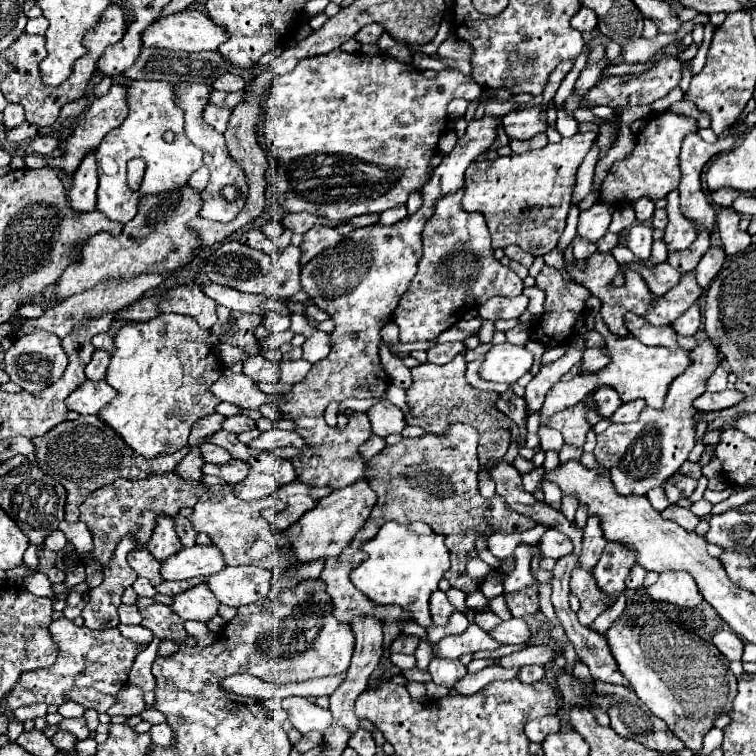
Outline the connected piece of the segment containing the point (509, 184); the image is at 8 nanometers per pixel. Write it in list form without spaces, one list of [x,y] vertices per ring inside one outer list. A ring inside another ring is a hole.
[[[592,131],[578,133],[574,137],[562,139],[560,143],[550,143],[544,149],[534,149],[534,151],[528,151],[522,155],[512,153],[506,157],[498,157],[494,161],[486,159],[482,163],[472,163],[464,175],[466,183],[464,183],[464,197],[460,201],[460,207],[468,213],[478,211],[484,215],[486,223],[490,225],[494,249],[518,245],[532,255],[550,253],[558,245],[558,239],[566,227],[566,215],[572,205],[572,189],[574,189],[574,181],[576,181],[576,169],[580,167],[582,159],[590,151],[594,139],[596,139],[596,133],[592,133]]]

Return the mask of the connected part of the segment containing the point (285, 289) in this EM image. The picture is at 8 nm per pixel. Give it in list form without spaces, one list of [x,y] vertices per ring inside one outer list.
[[[288,245],[286,251],[280,255],[280,259],[274,263],[274,269],[268,273],[268,297],[278,299],[290,299],[296,295],[300,287],[300,249],[294,245]]]

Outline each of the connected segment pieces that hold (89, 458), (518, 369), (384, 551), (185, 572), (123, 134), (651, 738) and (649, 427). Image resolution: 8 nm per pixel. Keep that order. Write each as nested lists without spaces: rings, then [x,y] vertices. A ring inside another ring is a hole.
[[[80,415],[76,421],[62,421],[56,427],[52,427],[46,435],[34,437],[34,453],[40,463],[40,469],[48,471],[58,483],[66,487],[66,521],[76,523],[78,521],[78,507],[84,503],[84,499],[104,487],[110,485],[114,479],[146,479],[150,473],[162,475],[166,471],[174,471],[176,465],[184,459],[188,453],[188,447],[176,451],[176,455],[158,455],[156,459],[132,459],[132,453],[126,451],[124,441],[110,429],[100,423],[98,417],[92,415]]]
[[[492,345],[480,367],[480,379],[494,383],[516,383],[532,367],[532,353],[524,345]]]
[[[390,521],[380,527],[374,539],[362,545],[362,551],[368,553],[368,559],[356,571],[352,571],[352,585],[374,603],[400,605],[404,611],[412,613],[418,625],[422,625],[424,629],[432,627],[428,599],[438,589],[442,575],[450,569],[444,535],[436,535],[426,523],[400,525],[396,521]]]
[[[194,545],[190,549],[180,549],[162,561],[160,575],[164,581],[184,581],[198,575],[210,577],[220,569],[224,569],[224,559],[220,559],[220,551],[216,551],[216,547]]]
[[[118,79],[126,87],[128,117],[124,123],[110,131],[96,149],[98,161],[98,211],[118,223],[128,223],[138,213],[138,201],[142,195],[160,195],[182,189],[190,175],[202,167],[202,151],[190,143],[184,133],[184,111],[174,103],[174,85],[160,81],[126,81]],[[172,131],[174,141],[166,143],[164,133]],[[142,157],[146,161],[146,175],[140,191],[130,191],[126,185],[128,159]]]
[[[596,681],[594,687],[596,687],[596,693],[598,695],[610,695],[612,697],[612,705],[608,709],[608,715],[610,715],[610,721],[612,721],[610,723],[612,729],[620,737],[638,741],[644,747],[656,749],[656,751],[662,751],[662,753],[684,749],[684,743],[680,743],[680,739],[676,739],[672,735],[672,731],[668,731],[668,727],[666,727],[666,723],[662,719],[656,719],[656,715],[652,715],[652,711],[648,711],[648,707],[644,707],[644,703],[638,699],[638,695],[630,687],[610,685],[610,683],[604,683],[604,681]]]
[[[712,339],[698,343],[690,353],[690,359],[692,363],[688,371],[674,379],[668,391],[668,399],[660,411],[646,407],[636,423],[610,425],[604,433],[598,435],[594,457],[598,465],[610,471],[612,483],[620,495],[646,495],[650,489],[660,487],[680,469],[692,451],[696,437],[696,409],[692,407],[692,401],[706,391],[706,381],[718,367],[720,359],[716,343],[712,343]]]

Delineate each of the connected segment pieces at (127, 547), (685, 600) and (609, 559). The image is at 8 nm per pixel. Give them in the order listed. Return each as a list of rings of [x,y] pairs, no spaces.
[[[126,535],[124,539],[120,539],[114,557],[112,557],[112,565],[116,567],[104,567],[104,581],[90,589],[90,603],[84,607],[82,617],[84,617],[84,627],[88,629],[110,629],[110,627],[118,627],[118,607],[120,607],[120,597],[124,593],[124,589],[128,585],[132,585],[136,581],[136,571],[132,571],[128,567],[126,555],[136,549],[136,543],[130,535]]]
[[[666,571],[666,573],[662,573],[658,577],[658,581],[646,589],[646,593],[654,601],[672,603],[672,605],[686,607],[686,609],[692,609],[692,607],[700,605],[702,599],[704,599],[700,595],[698,585],[692,579],[692,575],[688,575],[684,571]]]
[[[608,543],[604,547],[604,553],[602,553],[596,569],[592,571],[600,591],[610,599],[618,597],[626,589],[624,579],[628,577],[628,571],[634,563],[636,563],[636,557],[632,555],[632,551],[628,553],[626,547]]]

